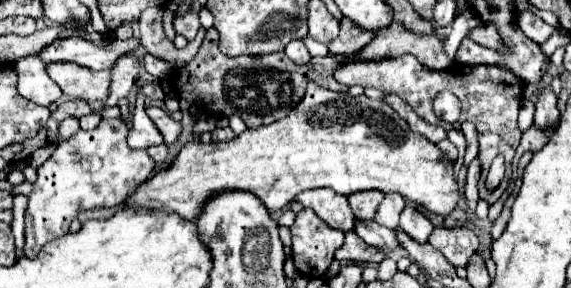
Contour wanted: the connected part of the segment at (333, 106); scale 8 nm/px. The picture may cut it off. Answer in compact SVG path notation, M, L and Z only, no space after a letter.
M308 82L304 100L280 122L272 122L256 130L244 130L230 142L186 144L168 170L158 172L154 178L146 180L130 198L126 198L126 206L150 210L164 208L168 212L180 214L186 220L192 220L202 208L200 202L206 202L210 194L218 190L246 190L262 198L270 212L278 212L296 194L310 188L330 188L342 196L350 196L358 190L398 192L440 216L450 214L458 204L454 162L450 162L436 144L430 144L424 136L414 134L410 126L384 100L370 100L364 94L354 98L348 92L330 92L314 82Z

